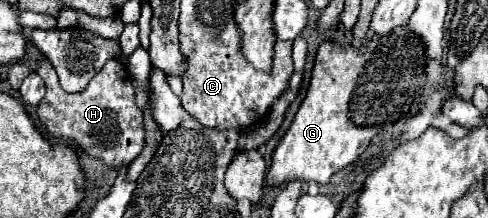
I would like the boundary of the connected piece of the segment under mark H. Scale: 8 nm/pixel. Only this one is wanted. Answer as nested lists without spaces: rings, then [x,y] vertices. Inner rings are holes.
[[[42,56],[36,62],[34,72],[46,84],[46,96],[38,104],[36,114],[42,128],[52,138],[74,140],[82,148],[82,152],[104,160],[104,164],[114,170],[128,166],[140,154],[140,150],[144,150],[146,146],[144,116],[134,104],[134,88],[130,76],[118,58],[108,60],[104,68],[90,80],[90,86],[74,94],[68,94],[60,88],[56,70],[52,70],[52,64],[46,56]]]

